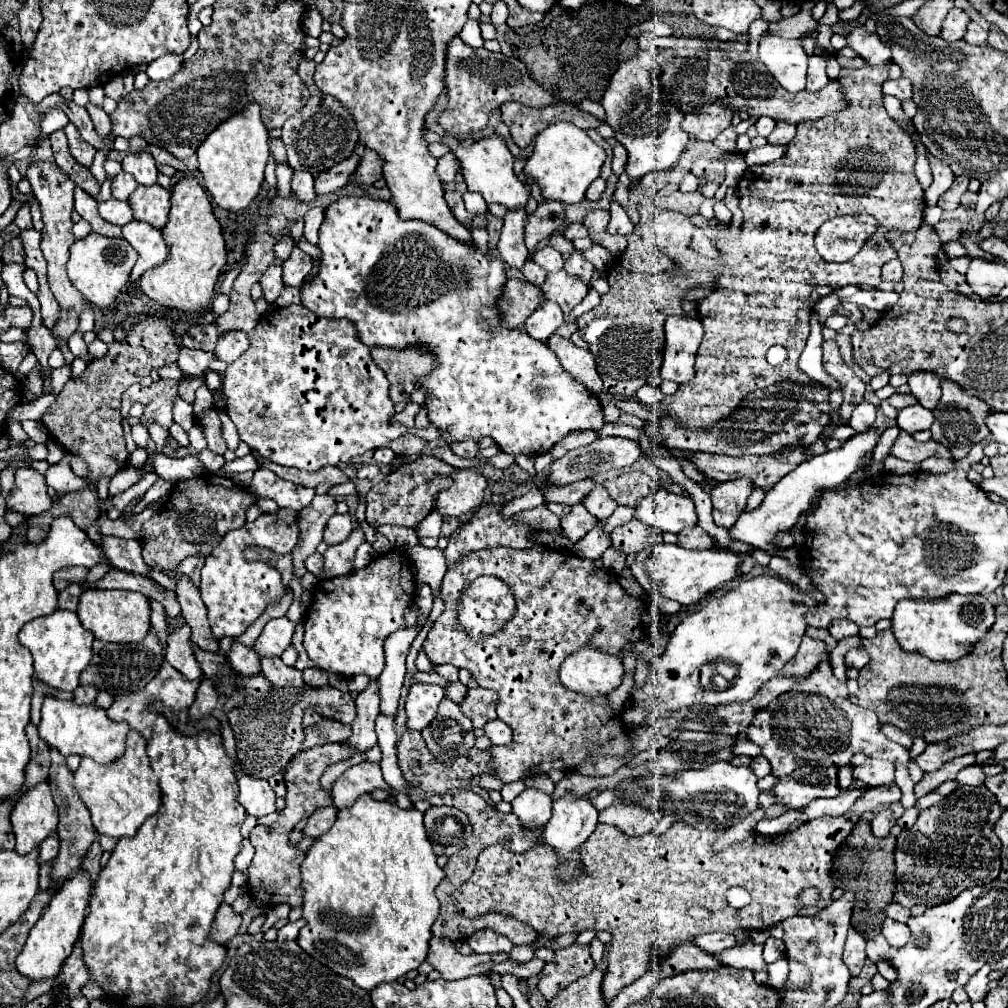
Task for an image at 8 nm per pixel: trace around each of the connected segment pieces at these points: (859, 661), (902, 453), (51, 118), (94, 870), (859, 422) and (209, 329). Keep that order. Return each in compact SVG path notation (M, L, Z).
M854 648L854 650L850 650L850 652L846 654L846 664L862 670L862 668L868 664L868 654L866 654L862 648Z
M900 430L896 442L892 444L890 452L892 456L900 458L900 460L908 460L908 462L914 462L914 464L920 464L924 458L930 458L930 456L936 456L936 458L952 458L948 448L940 446L938 442L934 440L928 440L928 442L916 442L908 432Z
M50 108L42 118L40 130L42 130L44 136L48 136L48 134L52 134L56 130L62 130L66 124L68 124L68 116L64 114L64 110L62 108Z
M96 840L96 842L90 846L90 852L88 852L88 856L86 856L84 864L82 864L82 868L84 868L84 872L90 876L92 884L96 882L98 872L100 872L100 856L102 856L102 850L100 850L100 844L98 844L98 840Z
M860 402L856 406L856 410L852 412L852 418L850 418L850 426L860 432L860 430L868 430L876 420L876 406L872 406L870 402Z
M216 324L190 326L190 328L182 334L182 346L184 346L184 348L194 348L194 350L204 350L204 352L214 352L216 342L218 342Z

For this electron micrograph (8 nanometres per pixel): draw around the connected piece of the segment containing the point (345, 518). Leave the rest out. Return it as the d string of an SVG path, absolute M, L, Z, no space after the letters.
M334 514L326 528L324 528L324 542L328 546L334 546L338 542L344 542L352 532L352 520L350 514Z

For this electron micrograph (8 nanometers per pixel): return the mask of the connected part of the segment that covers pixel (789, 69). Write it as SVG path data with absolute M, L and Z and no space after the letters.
M768 34L760 40L760 60L784 90L804 90L808 56L800 40L784 40Z

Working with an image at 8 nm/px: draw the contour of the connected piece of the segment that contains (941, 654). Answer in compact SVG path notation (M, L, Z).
M950 594L940 600L900 600L892 616L892 632L906 652L924 654L930 660L954 662L972 652L976 642L984 638L996 622L994 604L984 596Z

